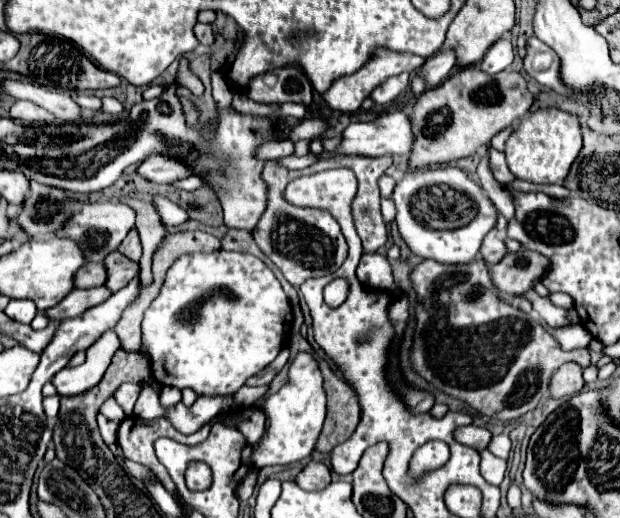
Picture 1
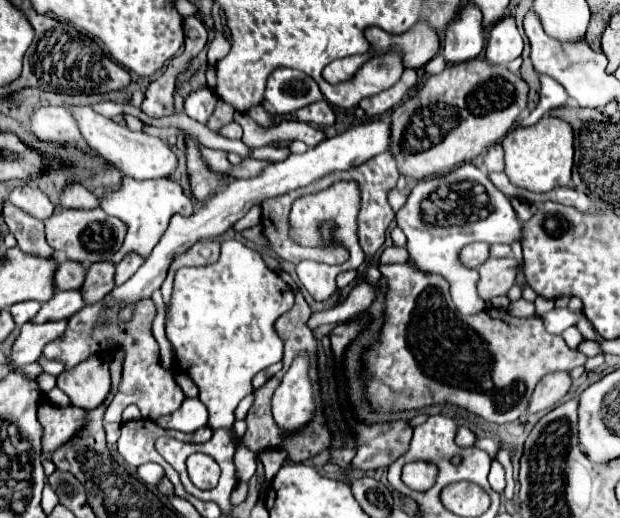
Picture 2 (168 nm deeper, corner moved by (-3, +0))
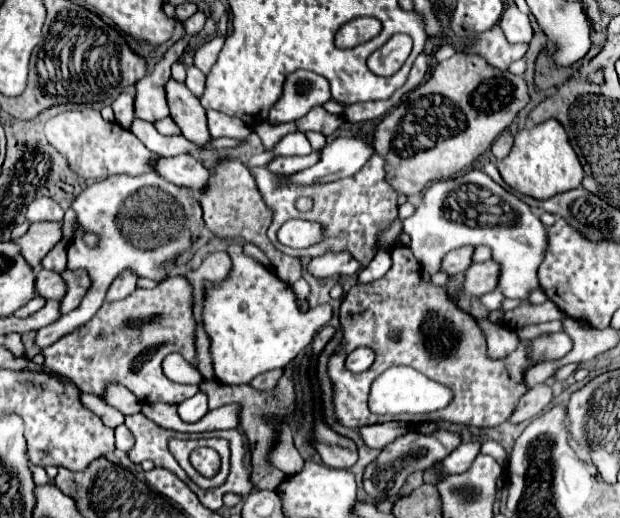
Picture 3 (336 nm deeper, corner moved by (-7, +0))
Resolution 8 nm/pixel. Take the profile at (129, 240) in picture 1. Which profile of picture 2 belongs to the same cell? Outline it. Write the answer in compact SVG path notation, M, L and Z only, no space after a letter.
M129 252L119 264L117 264L117 270L115 270L115 284L123 284L125 280L129 280L137 268L143 264L143 256L139 256L137 252Z

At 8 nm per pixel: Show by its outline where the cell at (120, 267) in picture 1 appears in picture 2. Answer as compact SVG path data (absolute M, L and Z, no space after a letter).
M115 262L91 264L87 270L85 284L81 288L87 304L95 304L103 300L103 296L109 294L113 288L115 288Z

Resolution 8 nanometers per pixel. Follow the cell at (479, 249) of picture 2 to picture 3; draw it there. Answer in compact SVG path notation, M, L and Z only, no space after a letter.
M473 248L451 250L441 262L441 272L447 272L447 274L461 274L461 272L465 272L471 266L471 254L473 254Z

